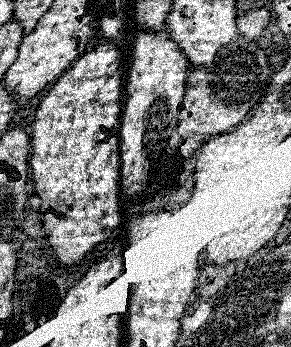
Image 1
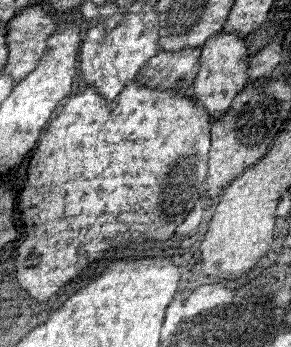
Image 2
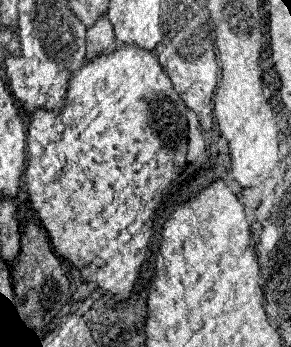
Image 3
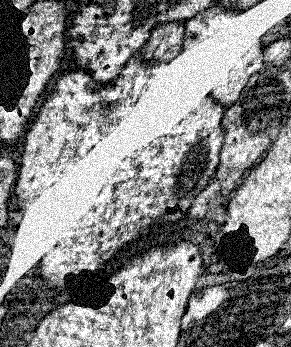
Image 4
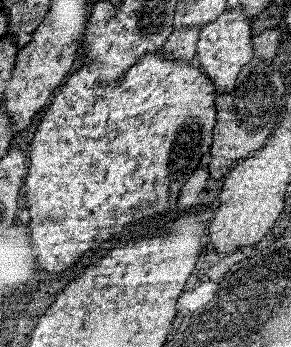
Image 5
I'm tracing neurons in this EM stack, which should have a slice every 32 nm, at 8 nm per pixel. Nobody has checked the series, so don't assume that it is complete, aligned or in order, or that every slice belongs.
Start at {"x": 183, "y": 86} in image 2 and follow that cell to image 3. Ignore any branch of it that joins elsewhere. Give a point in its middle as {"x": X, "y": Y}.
{"x": 100, "y": 35}

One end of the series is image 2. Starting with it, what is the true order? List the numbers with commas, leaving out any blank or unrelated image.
2, 4, 5, 1, 3

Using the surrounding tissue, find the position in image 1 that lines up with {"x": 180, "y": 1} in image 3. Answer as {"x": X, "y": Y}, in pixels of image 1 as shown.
{"x": 253, "y": 52}

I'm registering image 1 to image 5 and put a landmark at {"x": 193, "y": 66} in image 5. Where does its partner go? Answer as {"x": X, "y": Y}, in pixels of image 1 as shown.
{"x": 160, "y": 44}

